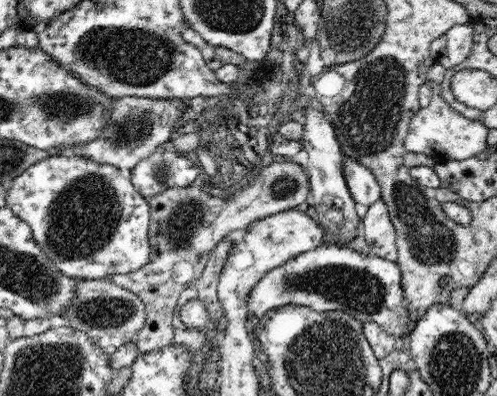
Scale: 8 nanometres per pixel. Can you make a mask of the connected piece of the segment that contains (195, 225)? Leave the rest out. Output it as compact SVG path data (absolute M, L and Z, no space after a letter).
M273 162L265 165L260 171L260 176L253 179L249 183L249 187L241 189L237 195L227 199L213 197L204 193L202 186L197 184L183 188L169 188L153 197L149 205L150 214L153 217L151 225L155 225L155 233L153 233L153 229L149 231L151 255L147 265L143 265L143 268L137 269L133 273L113 274L107 277L115 285L135 293L145 302L145 310L147 310L146 325L137 335L137 339L135 339L135 344L137 344L139 351L147 353L165 347L165 345L171 345L174 342L175 328L173 328L172 319L179 296L193 281L201 277L207 261L211 257L211 250L225 236L237 229L248 229L249 226L259 222L261 219L290 210L304 202L310 202L310 198L310 180L307 180L301 164L296 162Z

